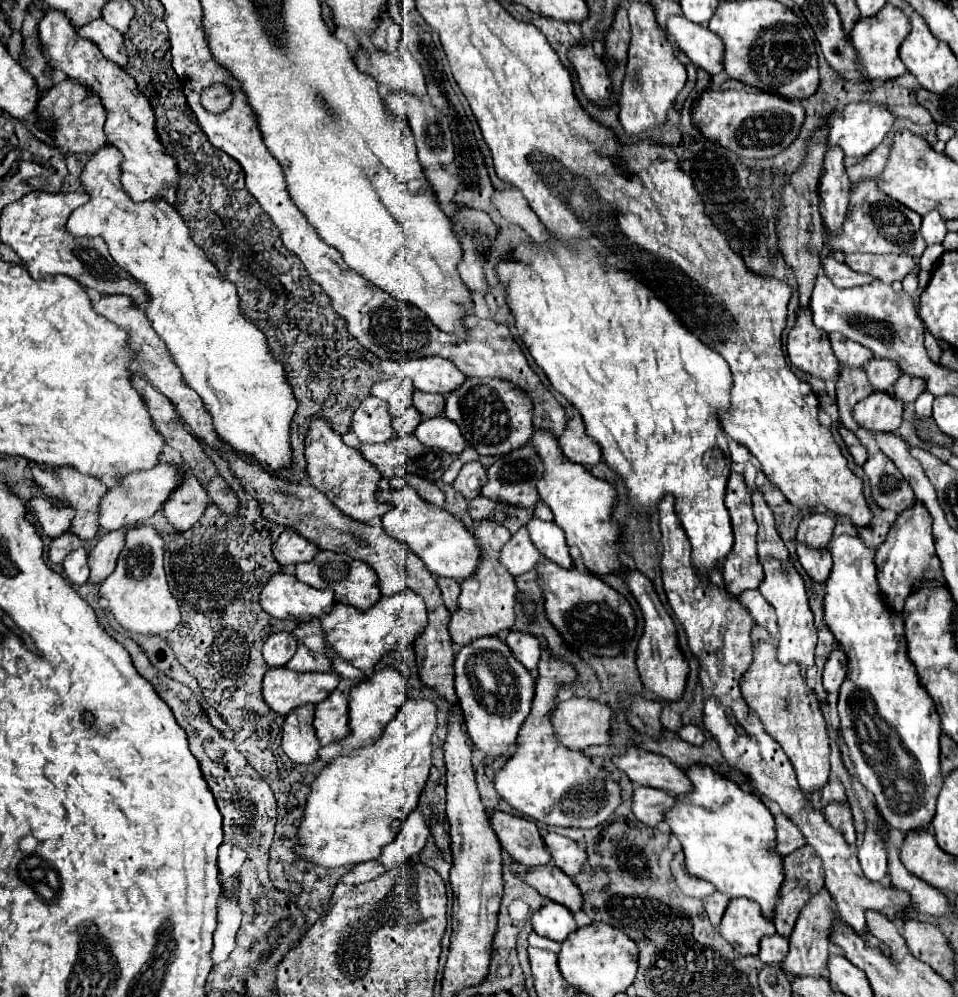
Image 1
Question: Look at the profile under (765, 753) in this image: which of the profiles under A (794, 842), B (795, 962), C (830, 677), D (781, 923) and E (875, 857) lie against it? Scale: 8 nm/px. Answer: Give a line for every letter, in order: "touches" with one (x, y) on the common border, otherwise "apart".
A: touches (795, 825)
B: touches (831, 898)
C: apart
D: touches (820, 862)
E: touches (865, 875)

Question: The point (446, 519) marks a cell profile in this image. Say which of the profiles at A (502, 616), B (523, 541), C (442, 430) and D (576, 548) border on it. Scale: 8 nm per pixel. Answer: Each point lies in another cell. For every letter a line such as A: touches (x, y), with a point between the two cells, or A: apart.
A: touches (478, 555)
B: apart
C: apart
D: apart

